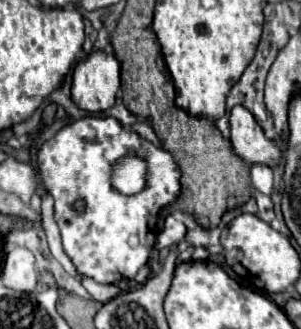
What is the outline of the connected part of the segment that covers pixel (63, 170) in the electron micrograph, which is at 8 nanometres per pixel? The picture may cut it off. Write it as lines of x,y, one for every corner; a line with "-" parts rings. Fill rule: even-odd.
81,117
63,129
57,131
57,135
49,141
45,141
39,149
39,177
47,191
55,199
55,221
61,229
61,239
63,239
63,249
73,261
73,265
87,277
93,277
99,283
115,283
119,279
131,279
135,273
147,263
149,253
155,245
157,239
157,213
161,207
169,205
175,201
179,195
179,167
173,161
173,157
161,149
155,147
151,141
143,139
139,133
133,133
131,129
125,129
117,119
113,117
-
127,157
139,157
145,159
147,163
147,177
145,177
145,189
139,191
137,195
123,195
111,185
111,169
113,165
-
75,199
83,199
87,203
87,209
83,215
77,215
71,209
71,203

